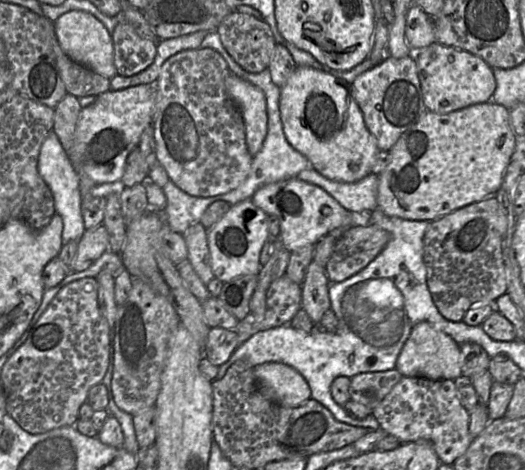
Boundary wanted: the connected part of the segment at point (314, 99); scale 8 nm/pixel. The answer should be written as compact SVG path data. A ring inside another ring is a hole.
M297 66L280 91L280 116L288 143L303 154L318 173L333 181L354 183L372 173L379 148L367 129L356 103L351 84L333 74L306 66Z

